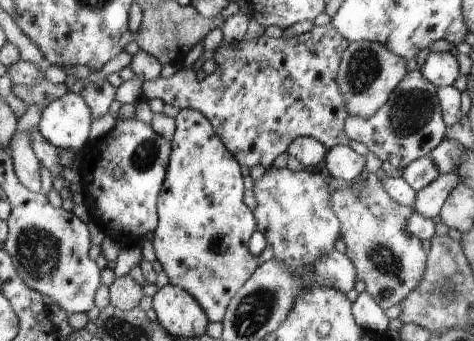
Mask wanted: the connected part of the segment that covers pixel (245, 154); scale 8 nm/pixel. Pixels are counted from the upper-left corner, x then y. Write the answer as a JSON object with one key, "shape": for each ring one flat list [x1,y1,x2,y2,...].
{"shape":[[330,23,314,26,311,31,289,39,269,38,265,35,249,42,242,41,230,46,220,45,213,60,218,64,214,73,208,74,203,81,195,79,190,64,181,66,171,77,142,83,142,92,146,101,160,99,164,104,175,105,178,109,193,109,204,114,210,121,216,135,230,151,235,160,244,167,262,166,269,169,274,159,298,136,316,139,329,150,337,145,349,146,351,139,344,131,347,112,345,97,337,82,337,73,342,54,349,41,344,39]]}

